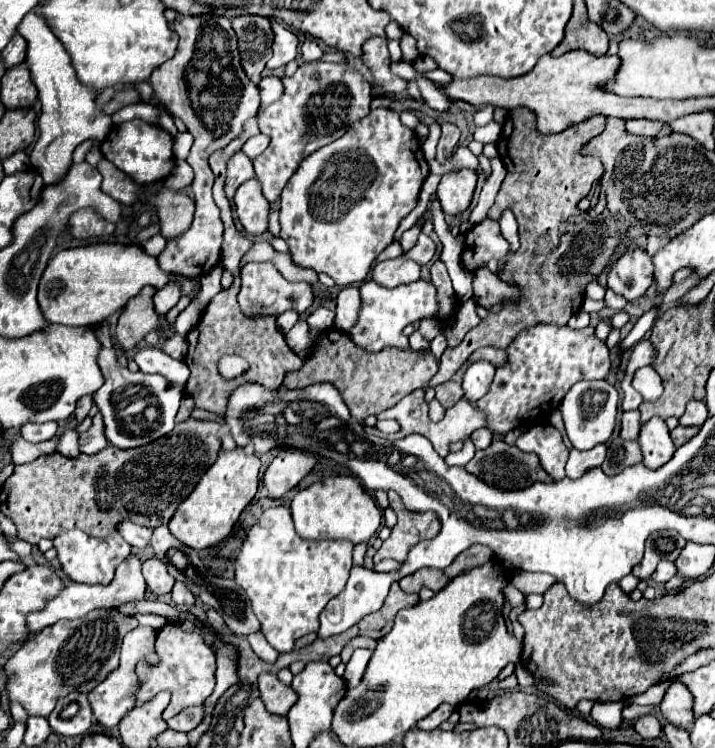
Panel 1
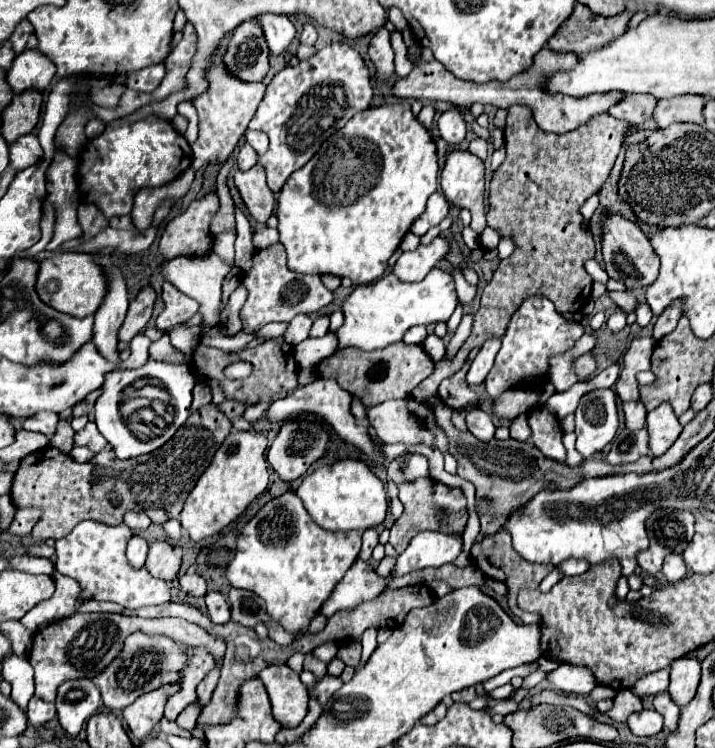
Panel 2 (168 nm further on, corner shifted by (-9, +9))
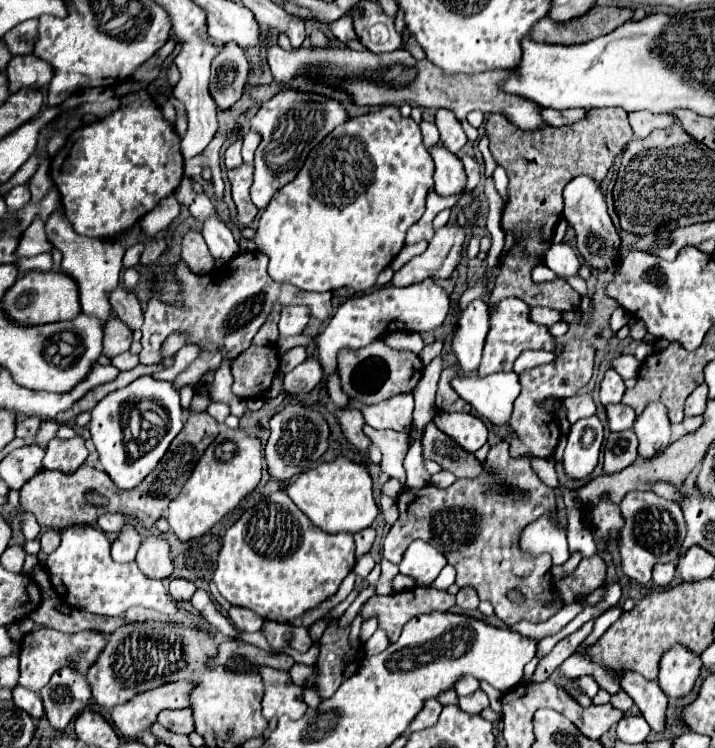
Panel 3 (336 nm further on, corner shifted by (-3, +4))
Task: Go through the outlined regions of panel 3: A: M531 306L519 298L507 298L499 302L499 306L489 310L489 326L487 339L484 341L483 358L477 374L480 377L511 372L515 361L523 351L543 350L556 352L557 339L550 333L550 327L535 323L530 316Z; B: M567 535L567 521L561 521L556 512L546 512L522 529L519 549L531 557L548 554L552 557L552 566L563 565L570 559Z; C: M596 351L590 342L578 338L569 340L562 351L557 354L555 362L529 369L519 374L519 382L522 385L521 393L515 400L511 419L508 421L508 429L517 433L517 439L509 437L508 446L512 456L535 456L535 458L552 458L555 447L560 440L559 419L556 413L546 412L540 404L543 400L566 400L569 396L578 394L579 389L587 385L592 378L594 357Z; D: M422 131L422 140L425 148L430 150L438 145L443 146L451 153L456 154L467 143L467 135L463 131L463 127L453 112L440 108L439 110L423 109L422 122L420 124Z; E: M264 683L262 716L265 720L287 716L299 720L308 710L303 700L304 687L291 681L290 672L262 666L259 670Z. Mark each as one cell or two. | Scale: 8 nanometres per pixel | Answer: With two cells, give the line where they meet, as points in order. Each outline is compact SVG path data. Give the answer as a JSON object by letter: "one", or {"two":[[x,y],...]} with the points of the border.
{"A":"one","B":"one","C":"one","D":{"two":[[435,111],[433,116],[434,124],[439,133],[439,144]]},"E":"one"}

